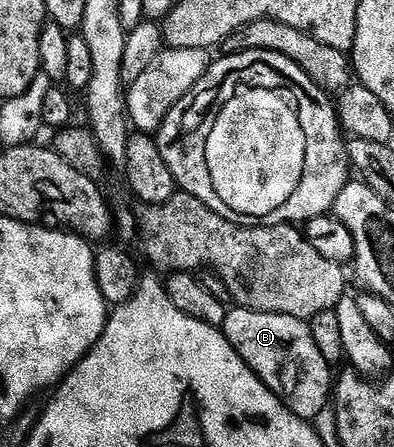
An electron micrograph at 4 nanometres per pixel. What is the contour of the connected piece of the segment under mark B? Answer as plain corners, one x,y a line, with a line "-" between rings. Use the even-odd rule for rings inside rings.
236,306
229,311
222,331
244,365
291,412
312,422
320,411
329,407
328,396
330,400
334,392
334,368
318,351
309,321

